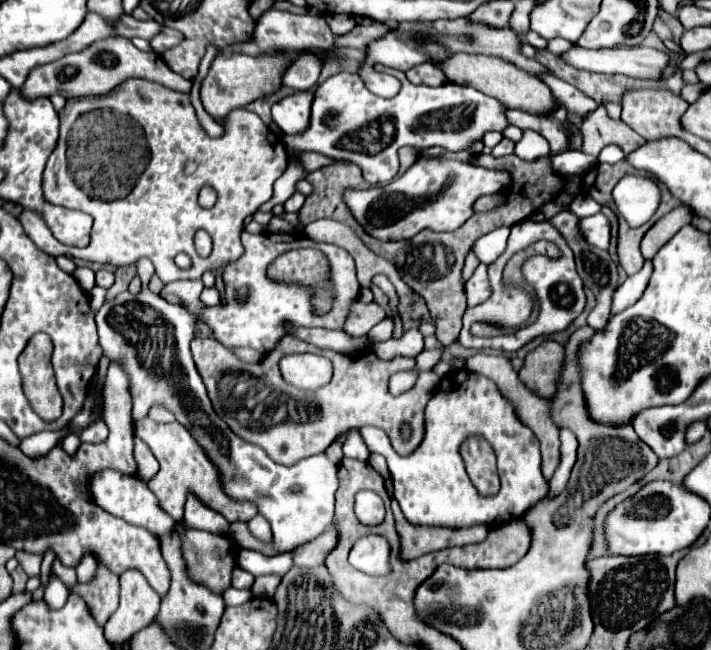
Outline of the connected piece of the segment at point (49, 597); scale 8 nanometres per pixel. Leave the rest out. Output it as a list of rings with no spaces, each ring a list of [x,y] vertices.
[[[52,572],[50,574],[50,582],[48,582],[48,588],[44,590],[44,602],[48,604],[50,610],[58,610],[66,604],[68,600],[68,588],[58,580],[58,576]]]

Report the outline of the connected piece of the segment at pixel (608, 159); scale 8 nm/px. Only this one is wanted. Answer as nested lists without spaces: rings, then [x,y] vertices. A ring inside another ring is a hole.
[[[606,146],[606,148],[600,152],[600,156],[598,156],[598,160],[600,160],[600,162],[606,162],[606,164],[616,164],[616,162],[620,162],[622,158],[624,158],[624,152],[622,152],[620,146]]]

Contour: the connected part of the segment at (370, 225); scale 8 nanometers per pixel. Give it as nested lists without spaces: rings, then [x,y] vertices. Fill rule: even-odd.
[[[420,156],[414,162],[414,166],[408,168],[394,182],[390,182],[386,186],[372,188],[372,190],[362,190],[362,192],[348,190],[344,194],[344,198],[346,198],[346,204],[350,206],[354,218],[364,226],[364,230],[370,236],[374,236],[378,240],[408,240],[424,228],[430,228],[434,232],[458,230],[474,214],[474,210],[472,210],[474,198],[498,192],[508,184],[510,184],[510,176],[506,172],[494,172],[494,170],[478,168],[478,166],[458,162],[458,160],[450,160],[450,158],[444,158],[444,156]]]

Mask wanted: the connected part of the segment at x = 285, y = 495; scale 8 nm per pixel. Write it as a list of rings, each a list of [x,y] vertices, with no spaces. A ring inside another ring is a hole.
[[[146,284],[140,296],[122,292],[114,300],[104,302],[104,306],[96,312],[96,326],[104,354],[110,360],[118,358],[120,362],[126,362],[126,370],[130,370],[134,394],[132,418],[142,420],[152,404],[164,404],[172,410],[176,420],[190,430],[210,460],[218,466],[226,494],[238,500],[256,502],[260,514],[270,520],[274,532],[271,542],[258,540],[250,530],[229,530],[237,545],[242,549],[256,550],[264,556],[296,550],[298,546],[318,538],[334,522],[334,492],[339,487],[338,466],[332,464],[326,454],[318,454],[288,468],[268,458],[260,446],[236,436],[214,412],[202,378],[194,366],[190,354],[194,322],[194,316],[186,308],[168,304],[160,296],[154,296]]]

